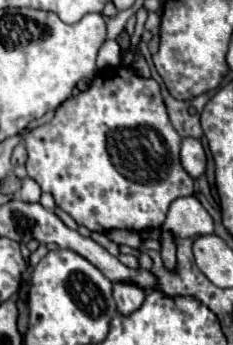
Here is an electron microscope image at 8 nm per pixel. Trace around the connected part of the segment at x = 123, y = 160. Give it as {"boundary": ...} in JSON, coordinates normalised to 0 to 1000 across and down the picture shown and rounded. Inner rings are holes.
{"boundary":[[[558,194],[446,212],[446,275],[429,212],[369,264],[275,293],[215,357],[129,380],[103,414],[120,432],[120,513],[137,513],[189,559],[223,559],[240,594],[386,670],[455,675],[481,664],[549,664],[601,675],[678,664],[712,635],[730,588],[833,559],[833,525],[773,478],[781,403],[721,345],[687,246],[661,229],[592,223]]]}

